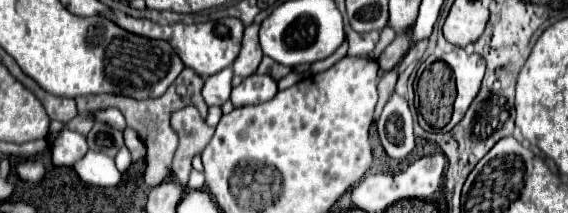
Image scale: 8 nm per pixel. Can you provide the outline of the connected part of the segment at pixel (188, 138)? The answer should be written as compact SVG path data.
M184 106L170 116L172 128L180 136L180 144L174 154L174 176L180 180L182 186L186 186L188 174L192 170L192 158L194 154L200 154L204 146L210 142L214 128L210 128L198 114L194 106Z

